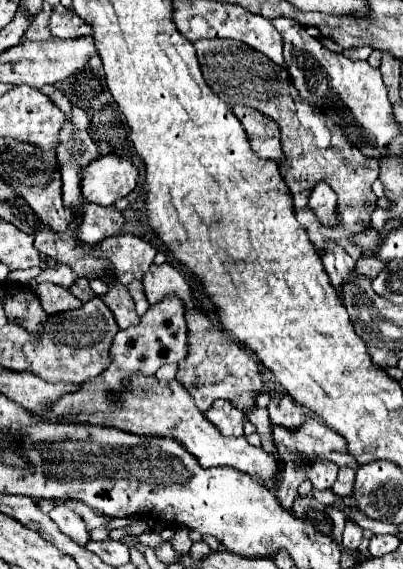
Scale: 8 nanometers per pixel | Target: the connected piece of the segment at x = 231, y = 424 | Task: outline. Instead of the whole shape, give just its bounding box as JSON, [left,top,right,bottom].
[205,399,243,437]

